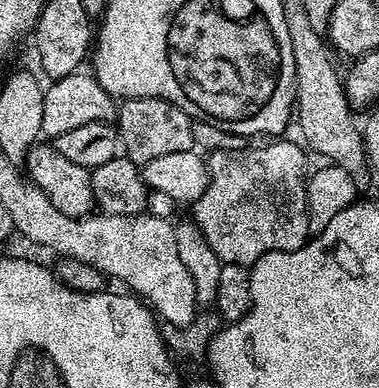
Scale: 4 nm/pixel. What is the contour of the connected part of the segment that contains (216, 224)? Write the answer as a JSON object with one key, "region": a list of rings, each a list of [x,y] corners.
{"region":[[[271,140],[268,146],[248,145],[246,150],[212,150],[206,159],[207,175],[210,176],[205,192],[193,203],[193,221],[209,240],[209,248],[220,261],[229,265],[254,266],[265,252],[296,250],[309,240],[310,212],[307,203],[309,170],[304,147],[298,141]]]}

